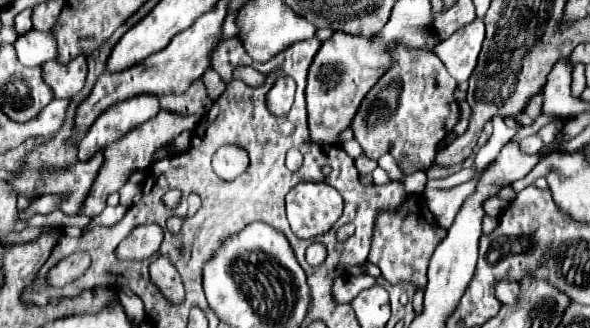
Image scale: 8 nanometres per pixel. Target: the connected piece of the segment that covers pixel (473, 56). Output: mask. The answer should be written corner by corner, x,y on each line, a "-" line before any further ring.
476,18
469,25
458,29
450,38
442,41
434,52
446,66
454,80
466,82
470,78
470,72
476,66
478,52
485,38
485,24
483,19

